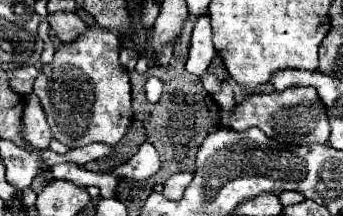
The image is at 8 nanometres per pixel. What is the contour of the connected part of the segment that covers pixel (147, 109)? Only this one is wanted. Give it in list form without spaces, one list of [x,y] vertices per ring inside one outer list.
[[[185,23],[183,33],[179,37],[179,41],[175,43],[173,49],[173,57],[171,63],[165,67],[153,65],[145,75],[155,75],[161,79],[163,83],[163,95],[161,101],[157,103],[149,103],[145,101],[145,77],[135,77],[135,73],[131,73],[131,85],[133,85],[133,119],[141,121],[147,133],[147,143],[151,143],[159,157],[161,157],[161,169],[159,173],[155,173],[147,185],[155,185],[155,183],[165,183],[165,179],[169,179],[175,173],[181,171],[195,171],[195,153],[201,145],[201,141],[219,129],[219,107],[217,103],[203,91],[201,79],[187,73],[185,71],[185,59],[189,55],[189,39],[191,39],[191,29],[193,23]]]

